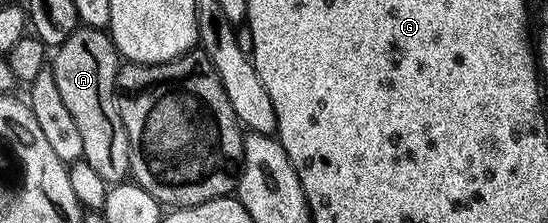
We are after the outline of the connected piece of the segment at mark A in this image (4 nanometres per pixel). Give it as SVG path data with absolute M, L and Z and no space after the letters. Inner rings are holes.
M78 25L75 32L71 32L71 36L67 36L67 40L63 40L63 44L56 47L51 54L51 69L55 76L55 84L59 87L59 92L63 96L64 102L67 103L67 108L71 112L71 117L75 119L75 125L79 128L80 135L83 136L83 152L84 159L102 177L104 182L116 184L124 182L130 177L129 172L129 141L127 140L127 132L123 128L123 120L119 116L119 108L117 107L117 72L119 69L119 55L117 47L113 44L113 39L109 37L105 30L96 30L90 26Z

